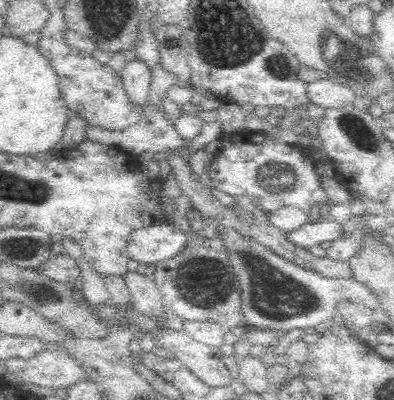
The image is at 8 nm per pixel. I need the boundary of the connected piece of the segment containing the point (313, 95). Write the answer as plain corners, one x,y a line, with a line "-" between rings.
329,77
308,84
310,101
326,109
340,108
351,104
355,99
354,92
347,84

